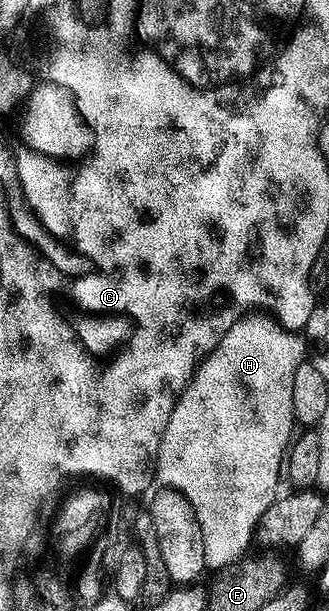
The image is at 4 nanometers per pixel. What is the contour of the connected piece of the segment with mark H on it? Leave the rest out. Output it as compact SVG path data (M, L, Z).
M250 312L227 328L219 344L197 365L187 388L177 397L159 444L155 478L162 487L187 496L191 508L195 508L203 532L203 556L210 571L220 572L246 557L245 549L249 540L254 539L257 522L275 500L273 489L277 481L282 481L283 463L295 431L291 408L295 368L306 358L307 342L298 331L282 326L268 313Z

